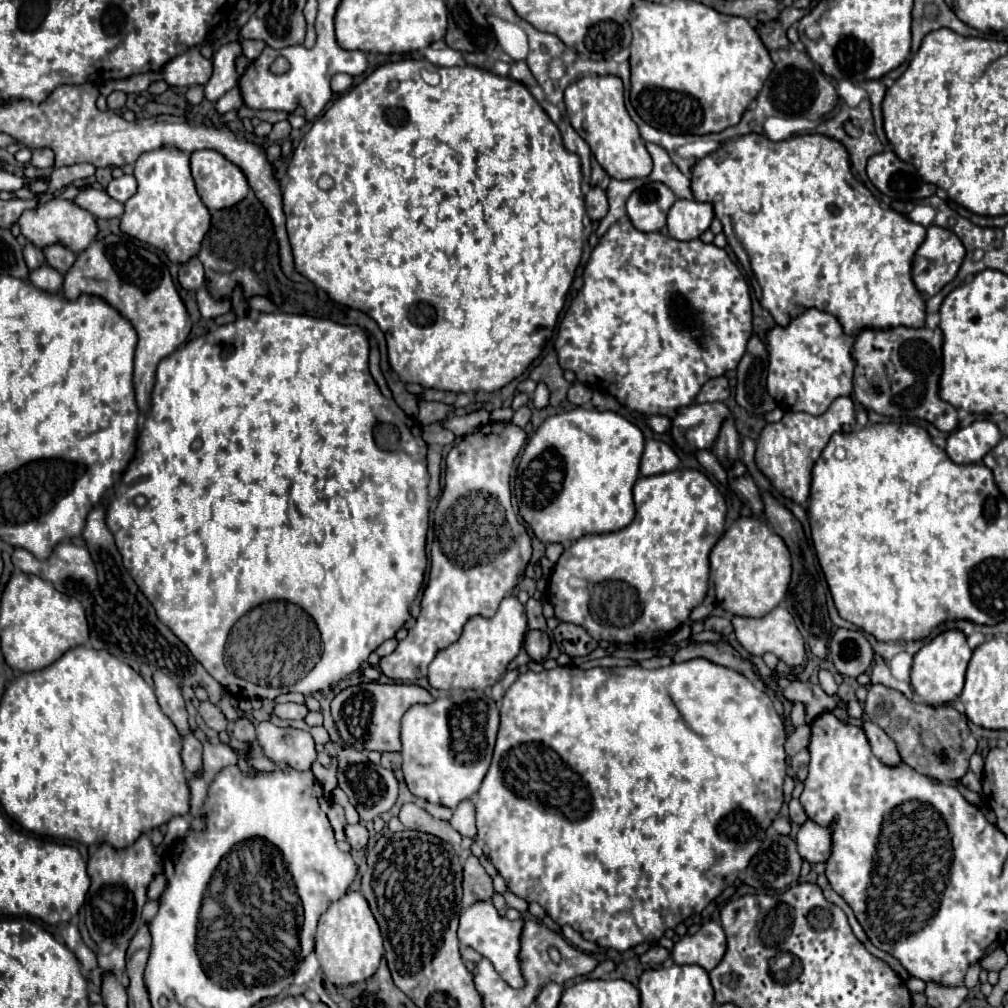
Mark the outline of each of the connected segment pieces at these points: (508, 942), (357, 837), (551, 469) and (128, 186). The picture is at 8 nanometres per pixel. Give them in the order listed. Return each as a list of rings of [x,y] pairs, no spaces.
[[[480,900],[468,906],[460,914],[460,926],[458,926],[458,940],[462,946],[474,948],[480,956],[488,958],[496,972],[512,986],[512,988],[522,988],[524,986],[524,976],[520,970],[520,934],[522,934],[522,918],[518,920],[508,920],[498,914],[494,908],[492,900]]]
[[[358,822],[358,824],[346,828],[346,838],[348,838],[348,842],[350,842],[350,846],[352,846],[354,850],[364,848],[366,842],[368,842],[368,830],[366,830],[364,824]]]
[[[574,408],[548,416],[528,440],[516,474],[522,518],[544,542],[616,532],[634,518],[632,486],[644,452],[642,430],[612,410]]]
[[[124,174],[120,178],[112,178],[106,192],[118,202],[126,202],[136,192],[136,180],[134,180],[134,176],[128,176],[128,174]]]

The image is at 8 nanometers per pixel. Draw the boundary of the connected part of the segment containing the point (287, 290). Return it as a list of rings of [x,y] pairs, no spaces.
[[[248,192],[248,196],[224,210],[218,210],[212,214],[212,224],[208,234],[202,240],[202,248],[198,252],[198,260],[202,260],[206,268],[206,276],[210,280],[210,290],[216,294],[230,294],[232,288],[238,284],[244,286],[244,296],[266,296],[270,298],[282,312],[292,314],[306,314],[316,318],[330,318],[342,324],[360,324],[368,332],[374,332],[374,322],[362,314],[360,310],[342,308],[340,304],[332,302],[330,296],[322,290],[316,290],[312,284],[296,284],[290,282],[278,264],[278,242],[274,236],[272,222],[264,210],[264,206],[256,200],[254,192]]]

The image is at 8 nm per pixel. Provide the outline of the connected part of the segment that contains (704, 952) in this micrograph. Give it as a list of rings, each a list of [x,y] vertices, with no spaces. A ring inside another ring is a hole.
[[[706,922],[696,934],[684,936],[674,948],[676,964],[698,964],[712,970],[726,954],[726,934],[718,922]]]

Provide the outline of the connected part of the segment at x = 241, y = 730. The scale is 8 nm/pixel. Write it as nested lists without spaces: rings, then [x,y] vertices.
[[[240,718],[240,720],[234,724],[234,736],[236,736],[238,740],[246,740],[246,742],[254,740],[254,738],[256,738],[254,724],[252,724],[250,720],[246,720],[246,718]]]

